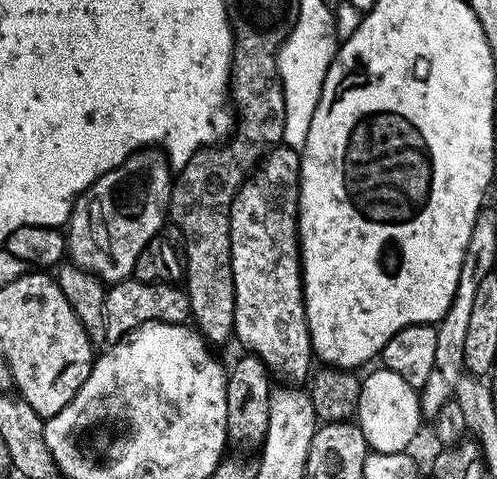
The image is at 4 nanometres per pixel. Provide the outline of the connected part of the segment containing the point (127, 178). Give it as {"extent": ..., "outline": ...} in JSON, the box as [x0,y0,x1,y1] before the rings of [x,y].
{"extent":[66,148,174,284],"outline":[[[145,148],[131,154],[122,165],[106,172],[77,197],[66,223],[67,257],[75,266],[81,266],[86,272],[98,276],[105,284],[131,279],[138,252],[142,252],[142,248],[146,248],[146,244],[150,244],[154,235],[166,225],[173,181],[174,170],[168,165],[168,155],[163,149]]]}

